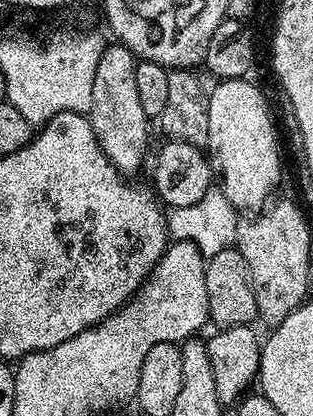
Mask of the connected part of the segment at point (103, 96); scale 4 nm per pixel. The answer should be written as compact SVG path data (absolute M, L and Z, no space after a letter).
M105 45L98 62L98 68L95 69L93 104L90 105L88 110L94 128L94 136L98 136L98 144L106 152L106 156L114 164L114 168L118 168L121 174L125 176L135 175L135 170L143 164L144 153L148 150L150 119L146 116L146 112L142 112L142 103L140 103L138 97L138 83L134 80L137 61L136 55L128 49L127 45Z

